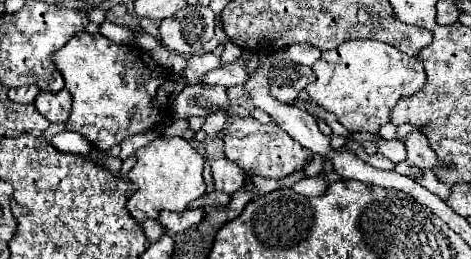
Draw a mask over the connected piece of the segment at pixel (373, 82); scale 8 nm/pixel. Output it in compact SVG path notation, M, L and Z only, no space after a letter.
M353 39L337 49L323 51L313 65L315 81L305 89L309 99L333 113L351 133L371 133L379 137L381 125L391 121L391 109L403 99L419 93L427 81L423 63L397 47L373 39Z

